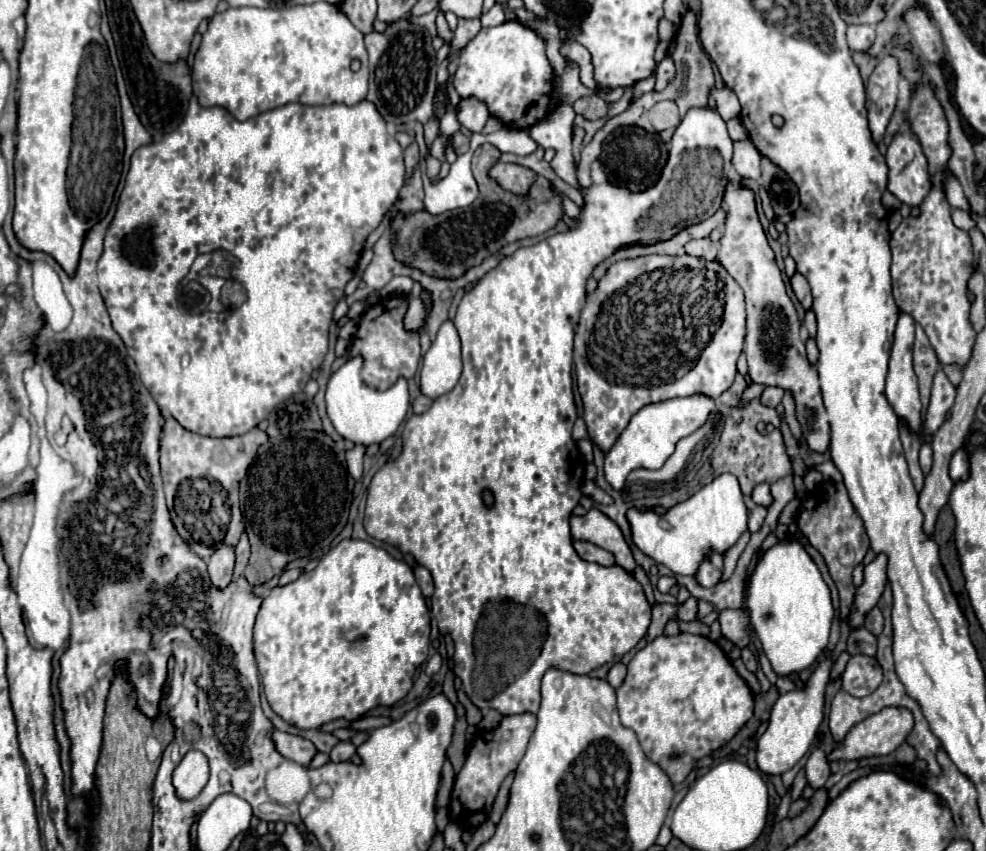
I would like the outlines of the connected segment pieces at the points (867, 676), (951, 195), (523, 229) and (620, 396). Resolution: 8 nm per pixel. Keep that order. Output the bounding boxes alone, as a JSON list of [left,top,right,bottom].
[[842,655,882,697],[946,175,970,211],[394,143,564,279],[574,255,744,453]]

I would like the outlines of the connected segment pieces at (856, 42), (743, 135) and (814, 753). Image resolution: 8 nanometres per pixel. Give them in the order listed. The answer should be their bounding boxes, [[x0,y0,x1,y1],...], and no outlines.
[[848,25,874,51],[727,119,748,141],[806,743,830,789]]

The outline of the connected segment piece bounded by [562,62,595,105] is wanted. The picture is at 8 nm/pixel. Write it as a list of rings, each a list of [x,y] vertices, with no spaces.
[[[566,62],[563,79],[562,95],[563,102],[573,104],[578,98],[595,95],[595,91],[586,88],[579,79],[579,67],[576,63]]]

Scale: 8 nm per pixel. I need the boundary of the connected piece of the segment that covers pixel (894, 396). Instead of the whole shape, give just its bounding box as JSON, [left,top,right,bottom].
[886,313,920,435]

